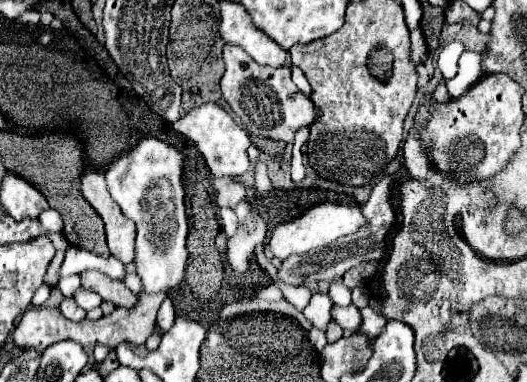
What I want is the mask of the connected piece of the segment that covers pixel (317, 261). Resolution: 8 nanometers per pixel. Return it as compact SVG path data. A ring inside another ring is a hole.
M396 175L384 177L374 189L370 199L362 205L362 215L366 219L366 225L360 227L356 233L344 235L336 239L332 245L326 245L322 249L314 249L302 255L290 255L286 261L282 261L282 267L276 271L276 277L288 285L304 285L308 281L334 281L342 277L348 269L356 267L364 261L380 261L386 255L388 235L394 225L394 209L390 205L390 187L394 185Z

